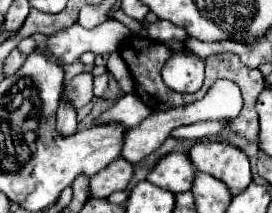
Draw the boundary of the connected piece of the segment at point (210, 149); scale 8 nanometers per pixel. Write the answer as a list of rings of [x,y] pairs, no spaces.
[[[197,142],[189,156],[199,172],[207,172],[225,182],[233,196],[243,192],[251,182],[251,168],[245,152],[227,142]]]

